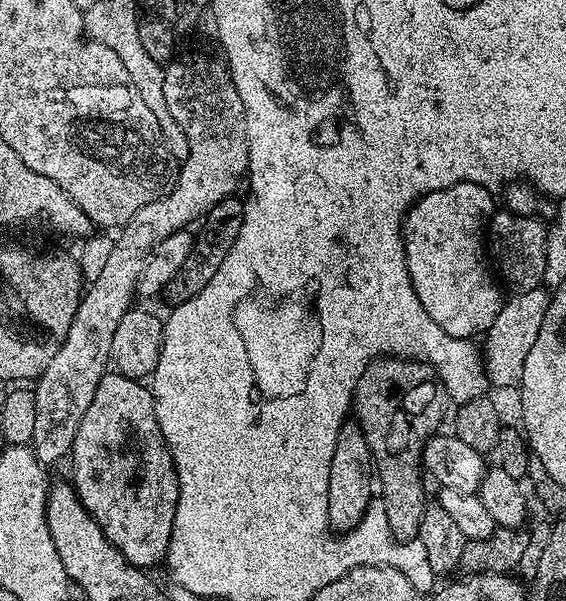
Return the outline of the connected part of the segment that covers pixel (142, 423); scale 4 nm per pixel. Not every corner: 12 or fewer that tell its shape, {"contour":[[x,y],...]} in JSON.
{"contour":[[105,373],[70,481],[130,564],[168,556],[180,489],[143,381]]}

